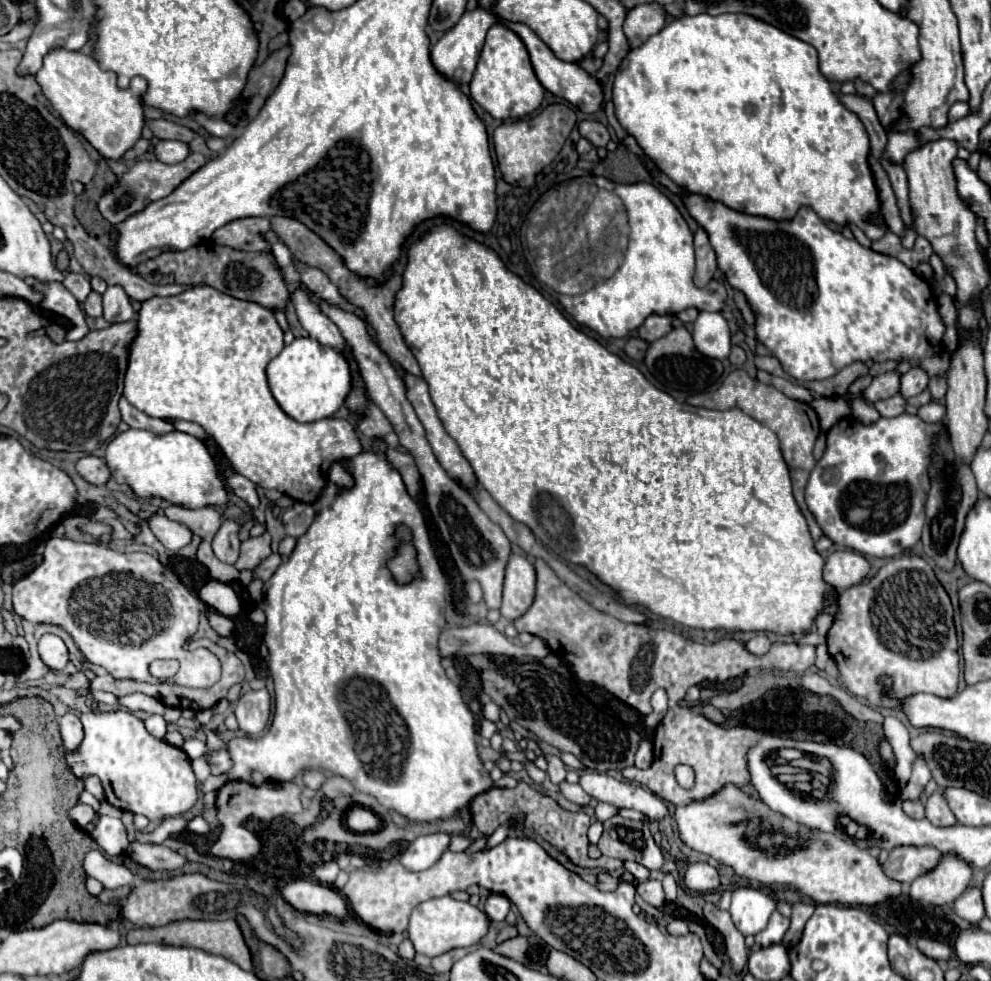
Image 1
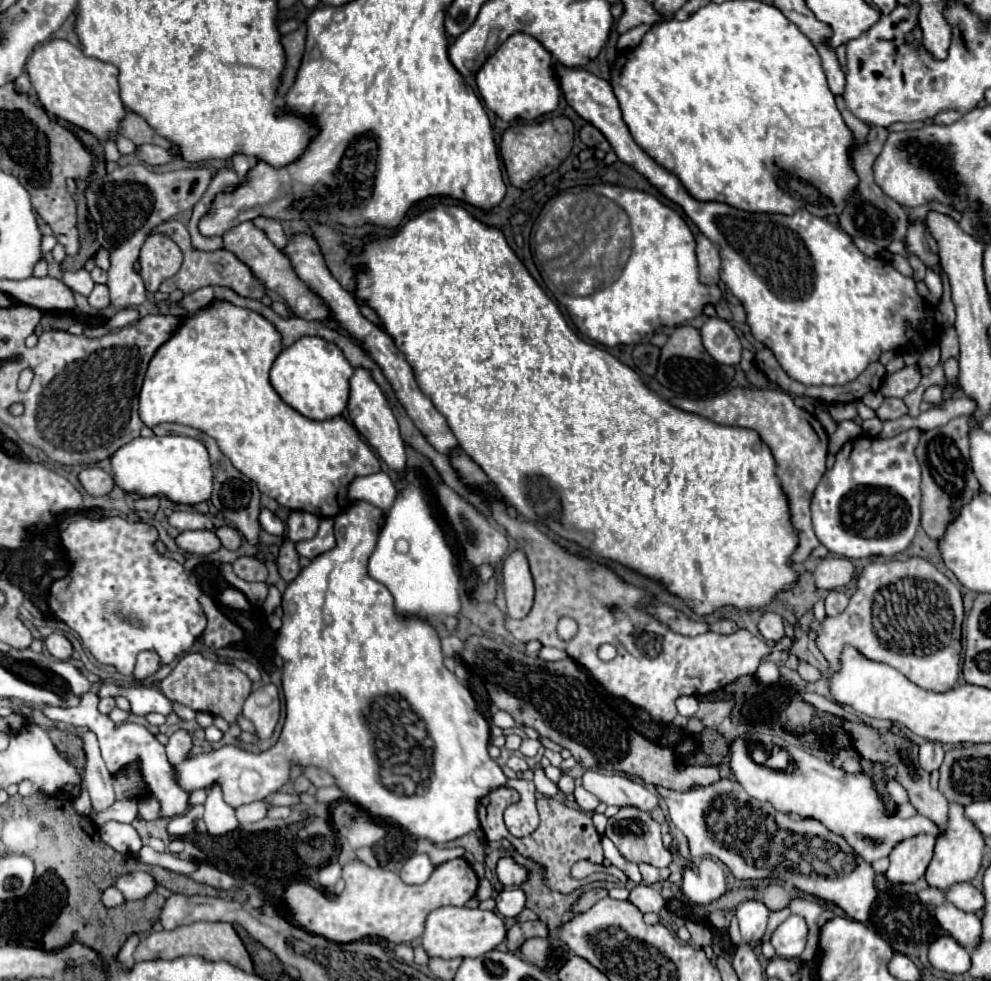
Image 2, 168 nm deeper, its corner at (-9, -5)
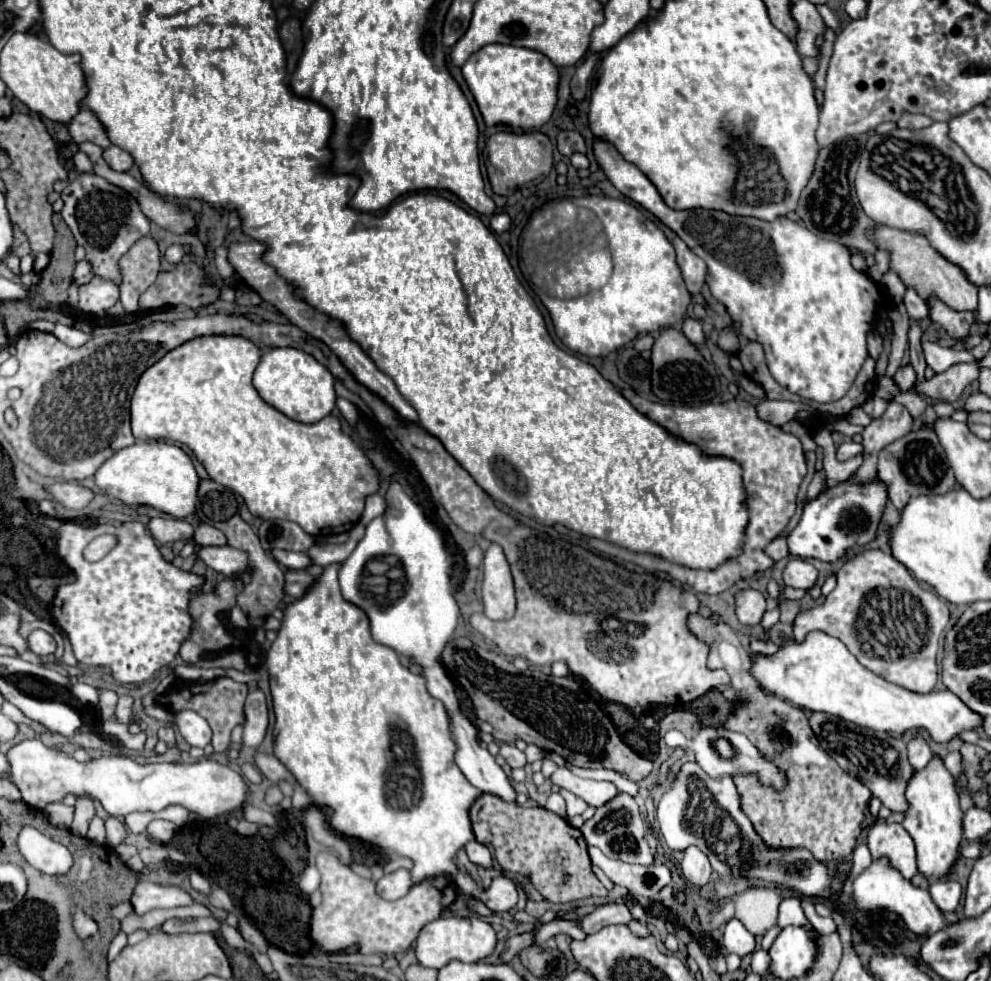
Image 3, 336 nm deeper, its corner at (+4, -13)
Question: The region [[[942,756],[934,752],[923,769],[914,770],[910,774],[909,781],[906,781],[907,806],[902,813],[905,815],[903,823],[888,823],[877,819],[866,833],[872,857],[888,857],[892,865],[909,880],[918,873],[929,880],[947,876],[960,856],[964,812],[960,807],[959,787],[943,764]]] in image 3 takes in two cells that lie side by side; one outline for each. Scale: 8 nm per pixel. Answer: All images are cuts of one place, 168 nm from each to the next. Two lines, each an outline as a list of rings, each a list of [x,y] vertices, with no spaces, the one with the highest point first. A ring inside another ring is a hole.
[[[934,752],[923,769],[914,770],[906,781],[906,810],[902,813],[902,826],[913,838],[916,847],[918,872],[925,878],[939,879],[947,876],[959,858],[962,841],[963,811],[960,807],[959,787],[947,767],[941,753]]]
[[[877,819],[866,835],[868,849],[873,858],[888,857],[892,865],[909,880],[919,873],[913,838],[902,824]]]

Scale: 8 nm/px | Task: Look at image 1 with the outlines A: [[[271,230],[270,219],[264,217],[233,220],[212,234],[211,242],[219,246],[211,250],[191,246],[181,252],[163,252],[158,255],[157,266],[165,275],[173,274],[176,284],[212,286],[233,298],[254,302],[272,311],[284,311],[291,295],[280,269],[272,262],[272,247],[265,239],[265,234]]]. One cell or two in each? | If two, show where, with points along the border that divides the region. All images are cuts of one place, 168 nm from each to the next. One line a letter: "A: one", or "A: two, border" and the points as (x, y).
A: two, border (219, 245), (222, 244), (245, 251), (266, 252), (270, 256)

